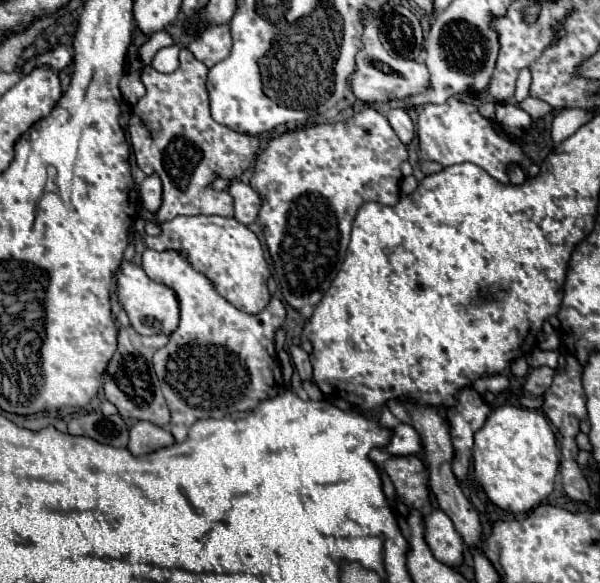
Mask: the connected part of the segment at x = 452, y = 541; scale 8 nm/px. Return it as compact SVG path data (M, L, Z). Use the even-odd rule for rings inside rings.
M433 511L427 517L427 545L433 555L447 567L459 567L463 561L463 539L455 531L451 519L443 511Z

